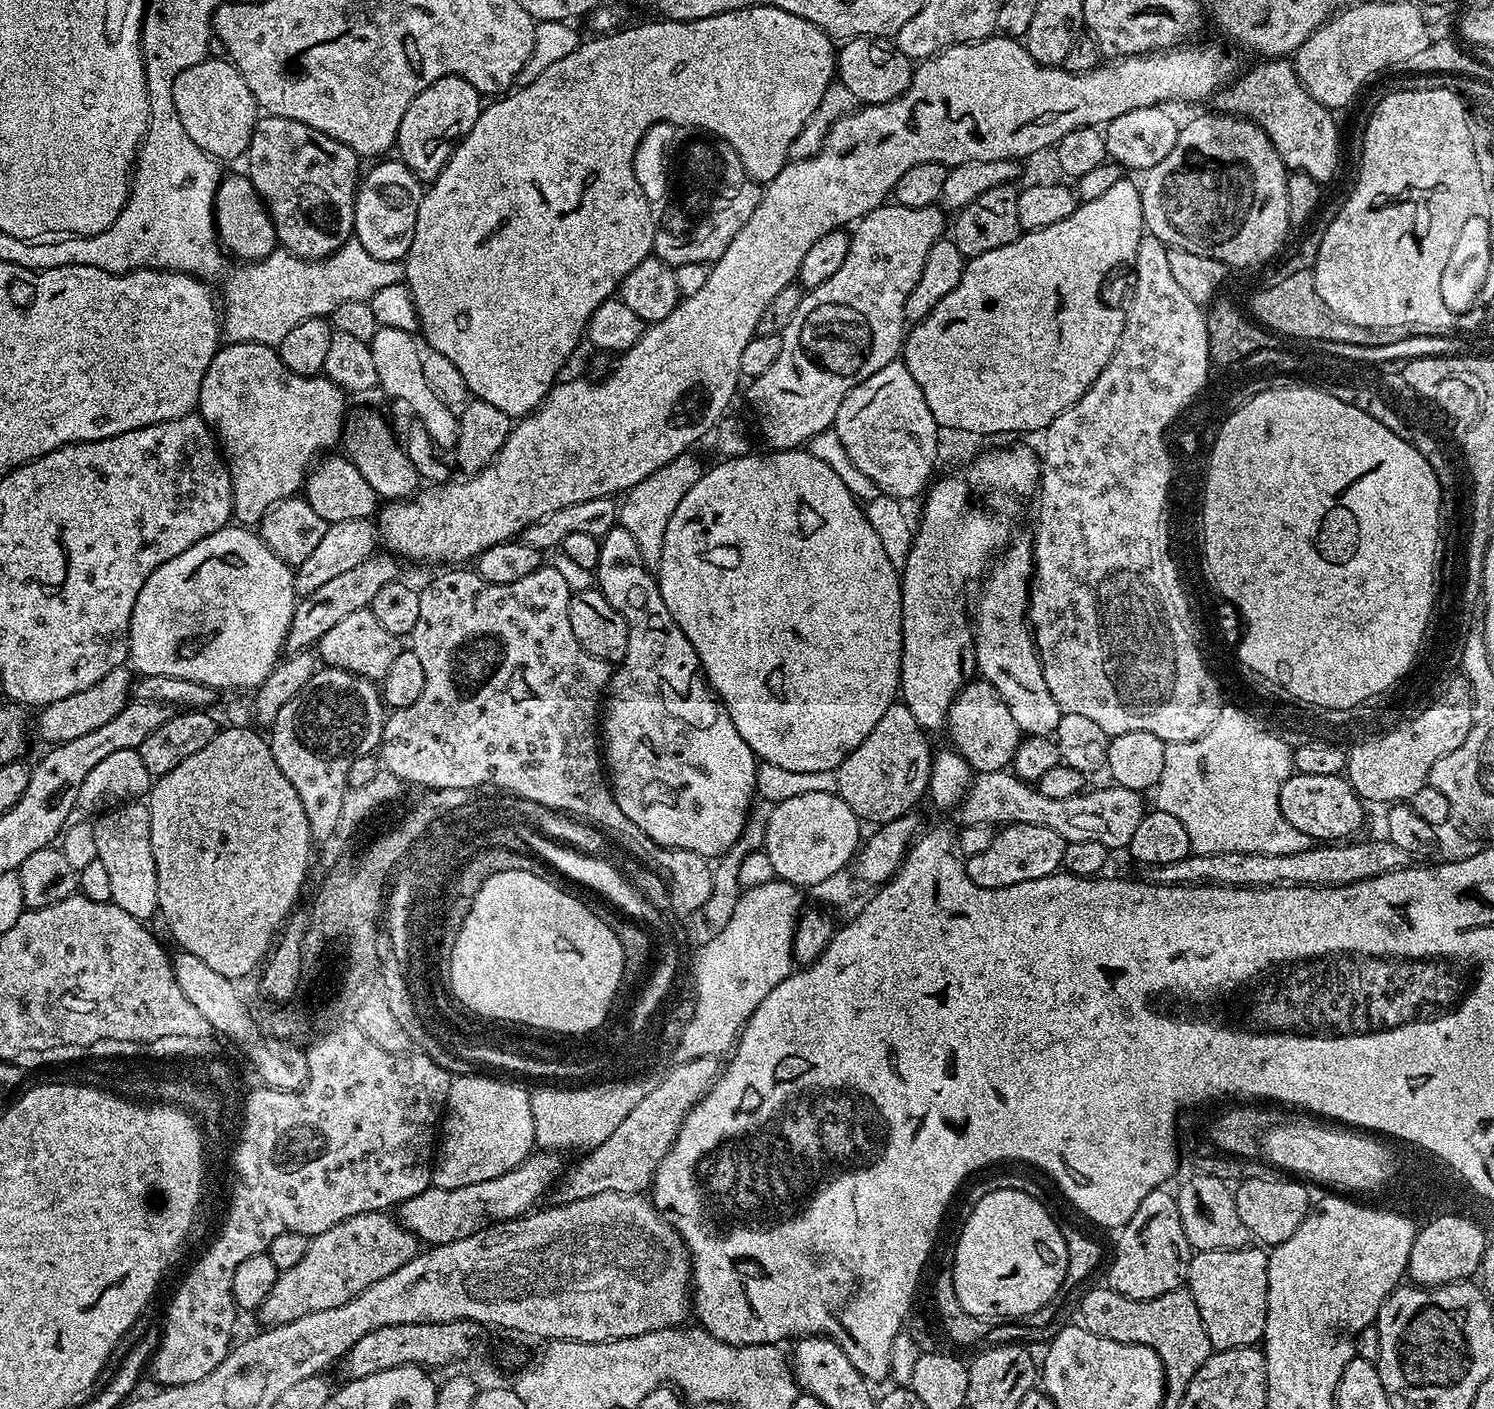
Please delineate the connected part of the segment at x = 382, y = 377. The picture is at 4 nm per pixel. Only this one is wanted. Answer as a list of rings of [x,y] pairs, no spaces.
[[[380,327],[375,332],[370,346],[379,380],[377,387],[386,395],[404,402],[417,415],[417,421],[431,436],[436,447],[453,449],[460,433],[459,417],[430,387],[420,354],[421,345],[414,339],[413,333],[394,327]]]

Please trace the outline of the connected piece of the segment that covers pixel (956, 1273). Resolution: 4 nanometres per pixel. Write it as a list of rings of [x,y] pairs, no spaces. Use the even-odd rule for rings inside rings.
[[[996,1188],[993,1192],[988,1192],[972,1209],[968,1212],[968,1217],[964,1220],[964,1225],[960,1228],[960,1237],[956,1240],[956,1253],[952,1256],[952,1265],[950,1271],[952,1281],[954,1282],[954,1294],[958,1294],[958,1302],[962,1302],[962,1307],[969,1314],[993,1318],[992,1316],[1013,1316],[1019,1318],[1026,1314],[1034,1314],[1038,1306],[1046,1306],[1050,1298],[1061,1295],[1064,1288],[1064,1279],[1068,1269],[1068,1251],[1066,1250],[1066,1238],[1064,1237],[1064,1228],[1056,1225],[1056,1220],[1031,1196],[1028,1192],[1019,1192],[1016,1188]]]

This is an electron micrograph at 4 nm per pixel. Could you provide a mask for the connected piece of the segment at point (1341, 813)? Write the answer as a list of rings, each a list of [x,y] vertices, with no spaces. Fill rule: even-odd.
[[[1294,774],[1280,791],[1280,809],[1294,826],[1302,830],[1313,842],[1344,842],[1364,824],[1365,801],[1357,796],[1343,775],[1323,776],[1322,774]]]

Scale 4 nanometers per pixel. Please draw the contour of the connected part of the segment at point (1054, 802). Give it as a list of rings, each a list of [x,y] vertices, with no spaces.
[[[1015,771],[978,772],[972,777],[968,791],[958,805],[961,825],[1025,824],[1046,826],[1065,842],[1100,842],[1109,850],[1125,849],[1146,811],[1145,797],[1128,787],[1108,784],[1094,792],[1085,790],[1074,798],[1046,798],[1039,787],[1021,780]]]

